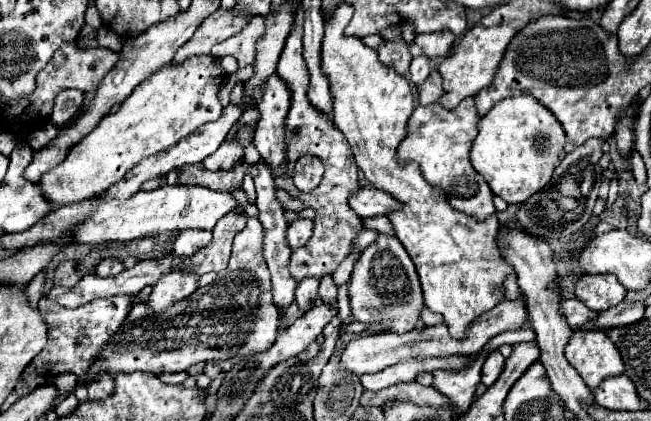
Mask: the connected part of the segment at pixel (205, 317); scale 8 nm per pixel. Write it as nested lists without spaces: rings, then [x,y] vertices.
[[[257,217],[247,219],[247,227],[235,235],[229,265],[217,273],[211,285],[197,289],[187,299],[167,311],[151,311],[145,303],[131,307],[123,327],[95,355],[91,371],[77,385],[87,385],[101,375],[147,371],[177,373],[195,363],[249,357],[271,347],[279,335],[279,309],[271,299],[269,269],[263,259],[263,227]]]

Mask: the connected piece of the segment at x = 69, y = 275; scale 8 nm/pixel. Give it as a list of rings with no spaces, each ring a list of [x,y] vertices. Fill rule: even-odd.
[[[63,261],[55,271],[53,285],[55,287],[73,287],[79,279],[81,279],[81,275],[77,271],[77,261]]]

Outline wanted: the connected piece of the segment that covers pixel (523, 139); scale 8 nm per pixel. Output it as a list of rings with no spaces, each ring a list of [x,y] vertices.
[[[531,95],[509,97],[479,119],[479,135],[471,147],[471,163],[495,195],[503,197],[509,205],[517,205],[551,181],[565,141],[567,137],[561,123],[537,99]]]

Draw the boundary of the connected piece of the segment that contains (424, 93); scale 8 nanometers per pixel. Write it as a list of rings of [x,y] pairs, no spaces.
[[[433,71],[423,85],[417,87],[419,91],[419,103],[421,105],[433,105],[439,101],[439,97],[443,95],[443,87],[441,87],[441,75],[439,71]]]

